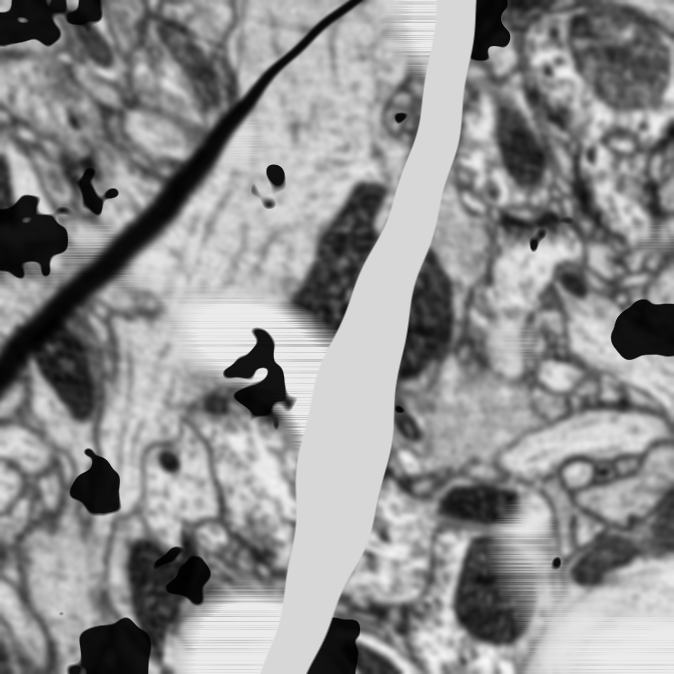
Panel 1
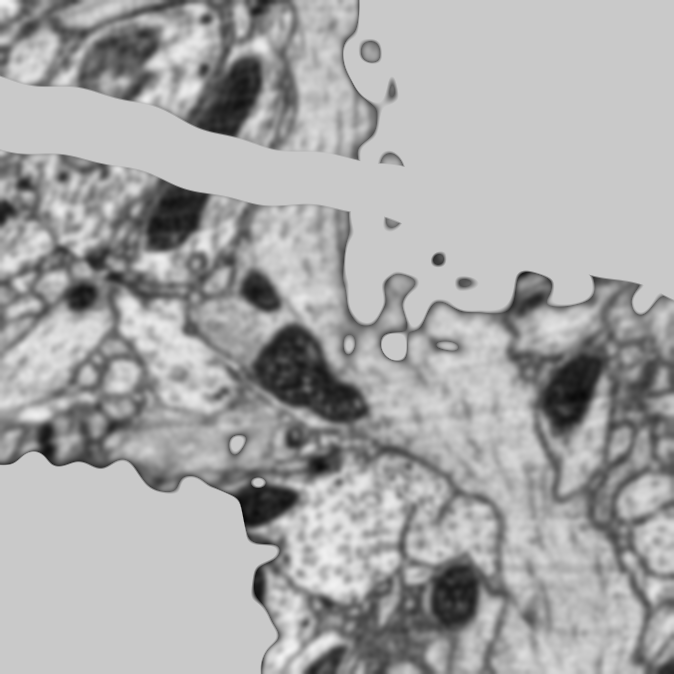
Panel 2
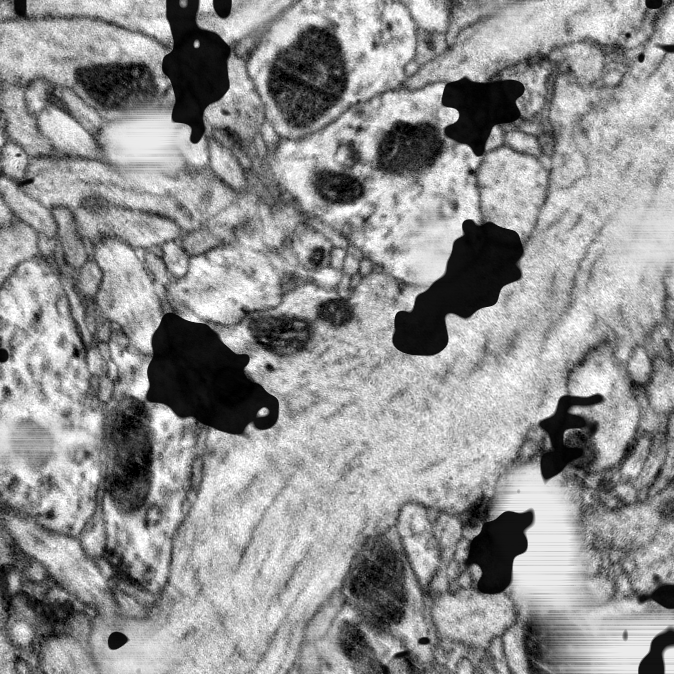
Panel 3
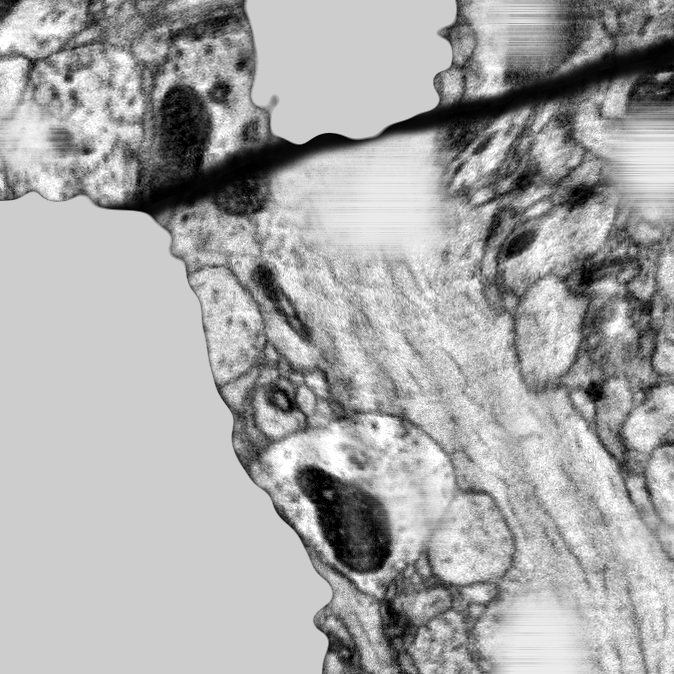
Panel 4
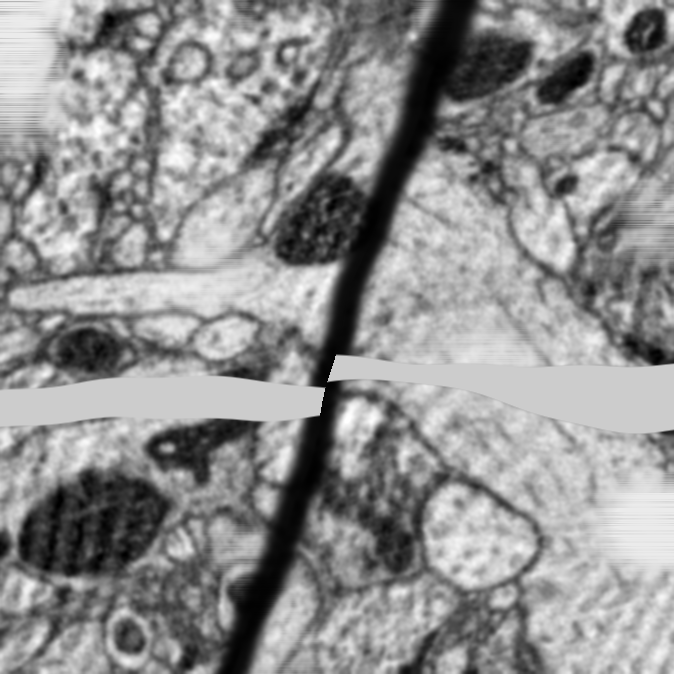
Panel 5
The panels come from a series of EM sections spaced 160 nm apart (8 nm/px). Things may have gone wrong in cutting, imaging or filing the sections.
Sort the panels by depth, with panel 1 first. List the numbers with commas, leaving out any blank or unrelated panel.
1, 2, 3, 4, 5

